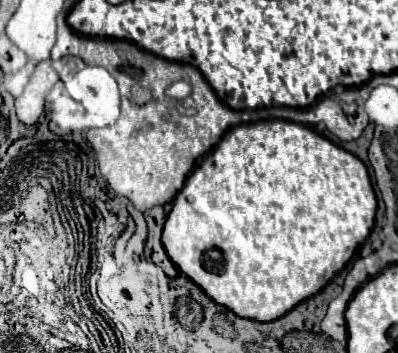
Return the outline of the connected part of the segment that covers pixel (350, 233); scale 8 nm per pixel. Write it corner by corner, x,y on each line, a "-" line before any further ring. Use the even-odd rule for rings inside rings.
262,120
262,122
250,122
250,124
238,124
230,128
220,144
212,148
202,164
194,168
190,178
186,180
184,188
178,192
174,198
172,210
166,218
164,232
162,232
162,244
166,248
166,254
178,266
180,272
184,272
194,284
198,284
214,302
230,308
236,316
250,318
250,320
260,320
260,322
270,322
276,320
278,316
286,314
292,310
298,302
306,300
308,296
314,296
318,290
322,290
336,272
340,272
346,262
354,256
354,252
364,244
368,238
372,226
374,226
374,214
376,214
376,196
374,188
368,176
368,170
364,162
354,156
352,152
336,146
322,134
316,134
312,128
304,124
296,124
290,120

